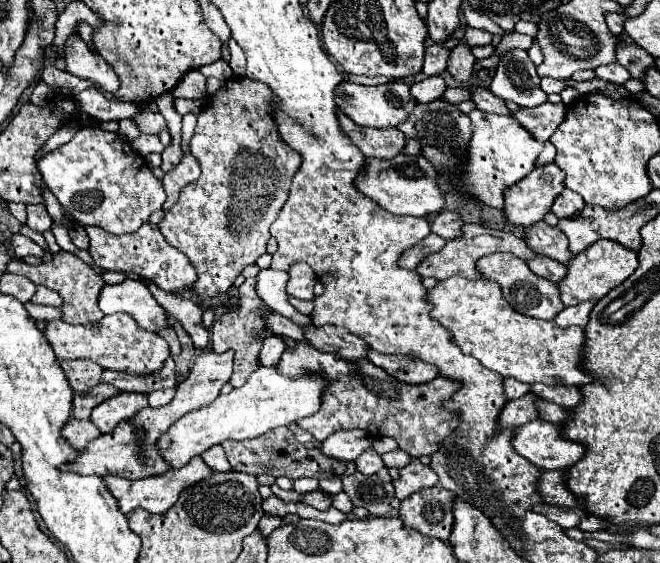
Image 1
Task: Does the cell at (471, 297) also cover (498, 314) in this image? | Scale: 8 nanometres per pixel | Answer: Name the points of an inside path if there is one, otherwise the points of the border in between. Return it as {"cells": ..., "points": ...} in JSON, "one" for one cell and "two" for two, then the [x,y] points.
{"cells":"one","points":[[484,307]]}

